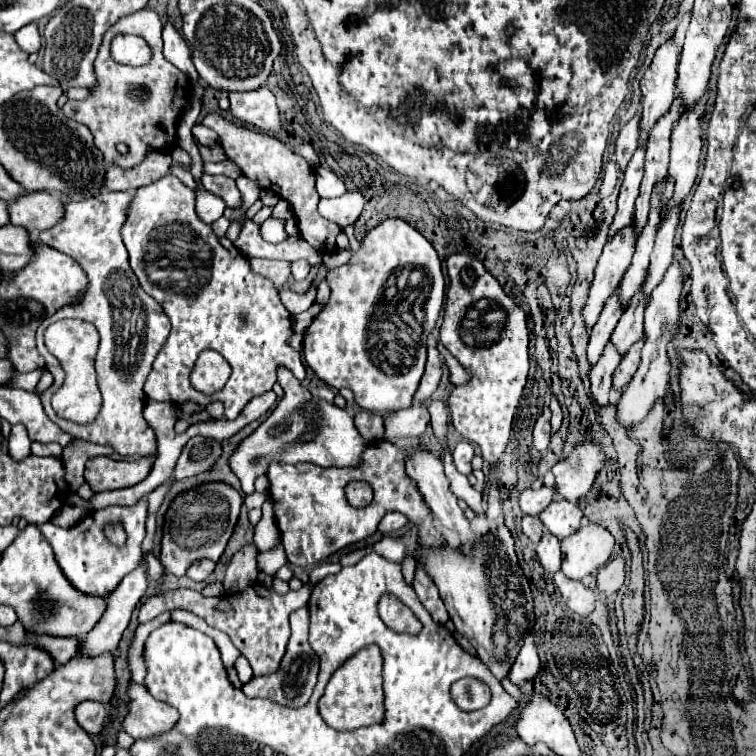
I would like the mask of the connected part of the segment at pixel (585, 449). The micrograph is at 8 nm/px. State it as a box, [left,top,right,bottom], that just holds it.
[551,442,605,500]

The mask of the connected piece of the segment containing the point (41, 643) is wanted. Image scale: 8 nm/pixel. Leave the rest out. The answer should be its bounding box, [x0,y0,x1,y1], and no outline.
[31,636,79,664]

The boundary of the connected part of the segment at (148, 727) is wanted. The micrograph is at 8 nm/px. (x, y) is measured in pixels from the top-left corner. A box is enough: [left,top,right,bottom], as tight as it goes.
[123,682,179,738]

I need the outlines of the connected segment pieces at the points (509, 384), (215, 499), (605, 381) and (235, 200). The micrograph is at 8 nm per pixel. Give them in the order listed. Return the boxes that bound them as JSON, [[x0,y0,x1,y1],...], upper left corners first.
[[441,254,527,464],[159,482,243,576],[589,344,621,406],[201,174,241,210]]

